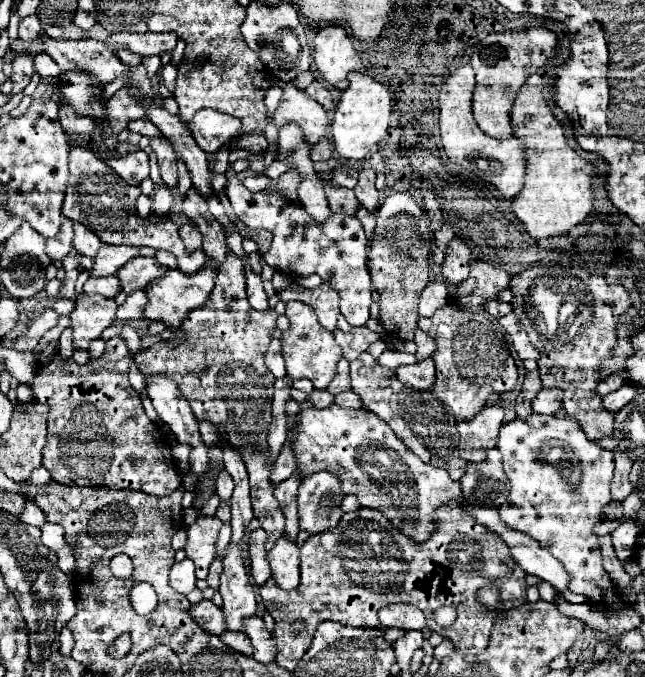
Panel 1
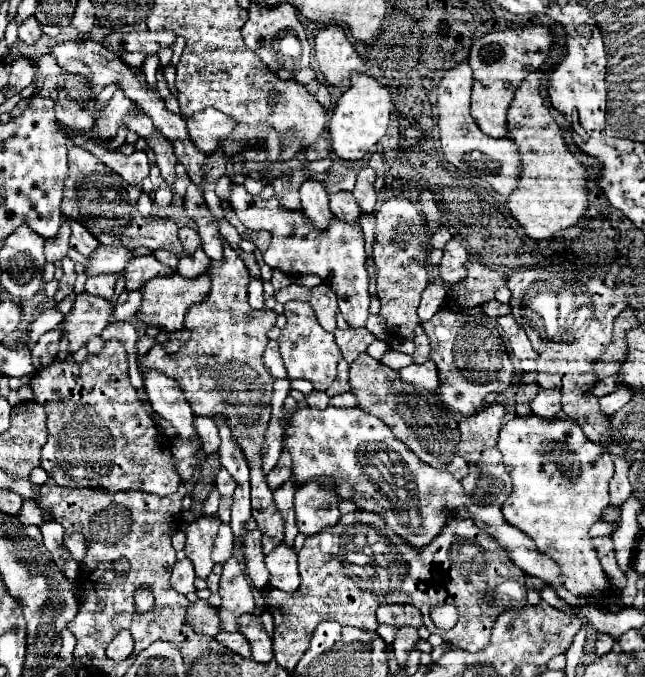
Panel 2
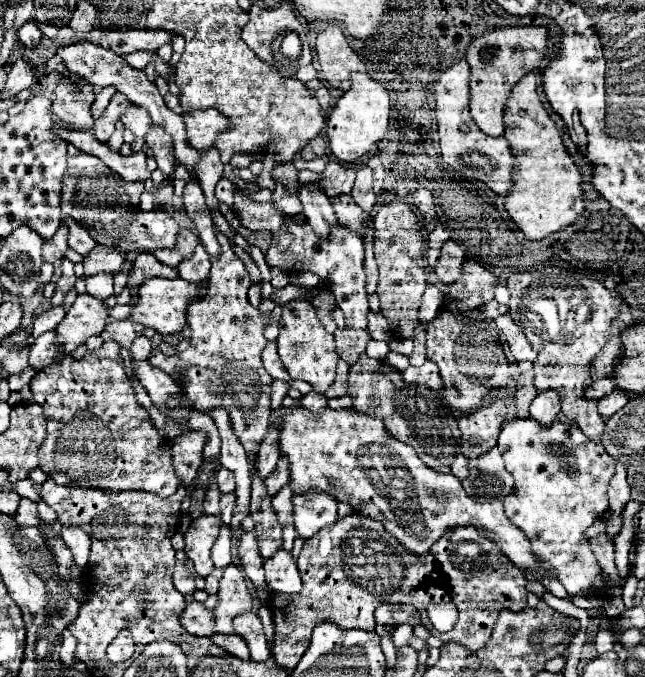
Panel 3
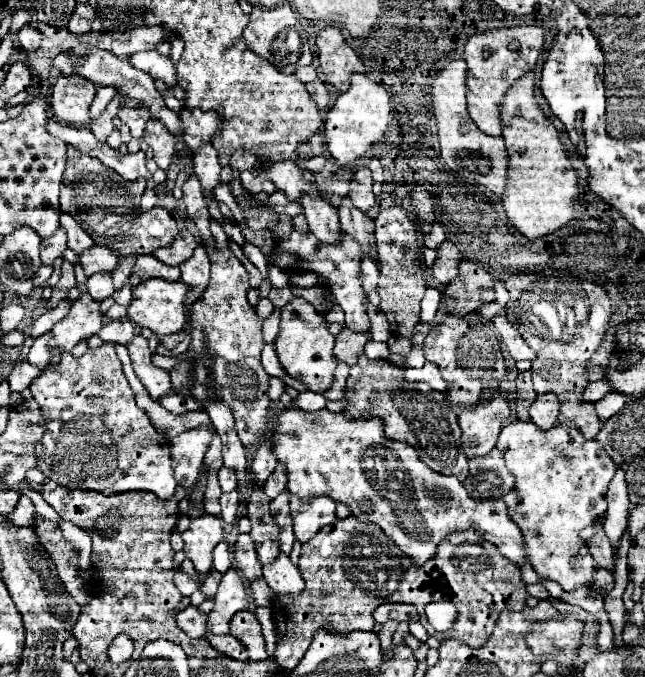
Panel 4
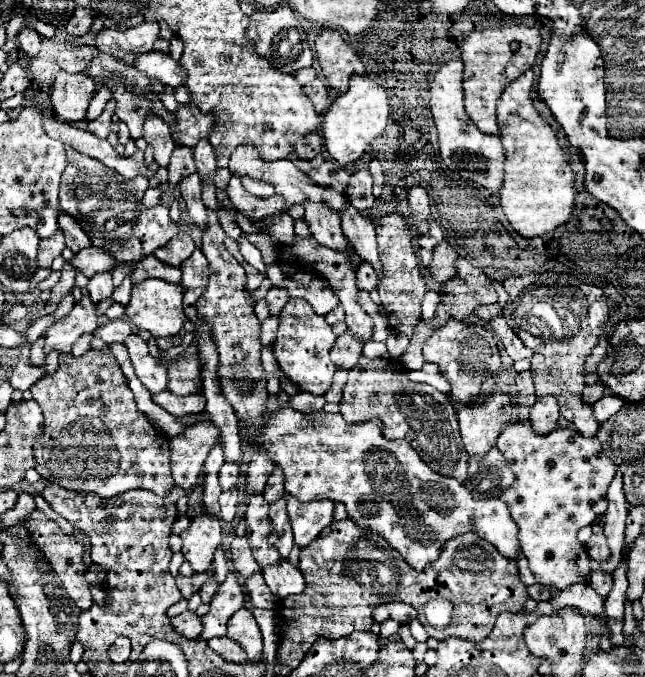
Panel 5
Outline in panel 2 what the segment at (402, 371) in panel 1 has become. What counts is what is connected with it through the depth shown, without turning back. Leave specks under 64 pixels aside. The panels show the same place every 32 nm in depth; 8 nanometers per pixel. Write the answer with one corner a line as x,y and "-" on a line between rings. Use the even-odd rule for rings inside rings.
426,360
422,366
416,366
416,364
410,364
402,370
398,370
402,380
408,382
408,384
414,384
414,386
420,386
420,388
426,388
430,392
434,392
440,384
438,380
438,370
436,370
436,364
432,360

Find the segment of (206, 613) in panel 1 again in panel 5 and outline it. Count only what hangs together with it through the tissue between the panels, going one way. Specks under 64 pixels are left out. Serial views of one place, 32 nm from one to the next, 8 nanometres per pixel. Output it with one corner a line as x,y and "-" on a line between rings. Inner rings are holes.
182,612
178,616
174,616
170,620
172,628
180,634
180,636
186,636
186,638
196,638
198,632
202,632
202,624
200,624
200,616
196,616
196,612

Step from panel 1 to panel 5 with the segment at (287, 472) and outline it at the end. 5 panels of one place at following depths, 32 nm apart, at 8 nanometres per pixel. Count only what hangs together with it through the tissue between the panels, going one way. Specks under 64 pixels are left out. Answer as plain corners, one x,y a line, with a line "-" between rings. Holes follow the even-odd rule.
278,468
272,470
272,474
268,476
268,484
266,484
266,490
264,490
264,498
268,504
274,504
276,500
282,498
282,494
286,494
282,490
282,472
278,472

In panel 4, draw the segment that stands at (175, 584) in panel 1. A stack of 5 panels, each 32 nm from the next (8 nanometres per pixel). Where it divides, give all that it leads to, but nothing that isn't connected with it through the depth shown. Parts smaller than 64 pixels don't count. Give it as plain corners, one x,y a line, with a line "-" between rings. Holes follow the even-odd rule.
180,570
174,574
174,584
182,592
182,596
190,596
194,590
198,590
194,578
188,576
188,574
184,574
184,572
180,572

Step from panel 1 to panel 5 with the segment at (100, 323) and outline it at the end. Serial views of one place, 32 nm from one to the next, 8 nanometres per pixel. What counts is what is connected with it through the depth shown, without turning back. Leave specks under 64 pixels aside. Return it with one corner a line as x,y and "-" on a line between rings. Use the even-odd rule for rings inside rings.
88,294
82,296
80,302
74,304
72,312
68,312
64,318
56,320
44,334
44,352
58,350
62,354
68,354
72,344
86,332
96,332
98,328
98,314
96,304
90,300

